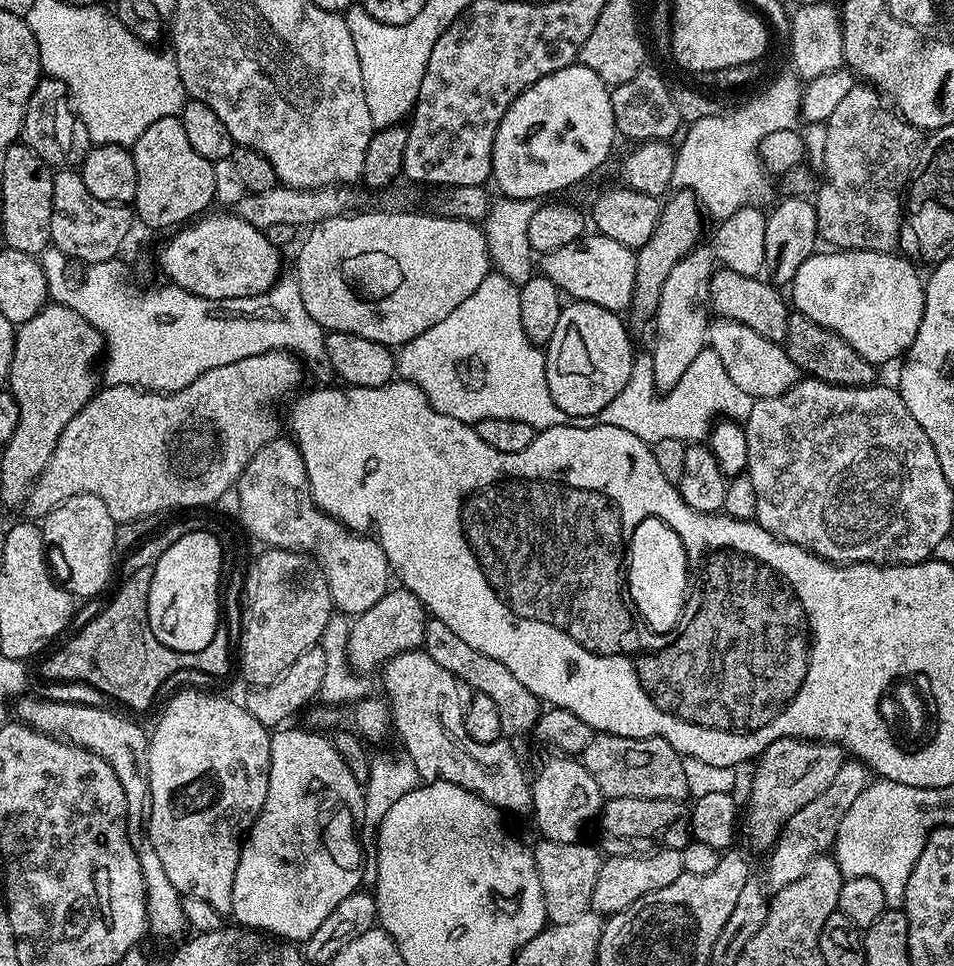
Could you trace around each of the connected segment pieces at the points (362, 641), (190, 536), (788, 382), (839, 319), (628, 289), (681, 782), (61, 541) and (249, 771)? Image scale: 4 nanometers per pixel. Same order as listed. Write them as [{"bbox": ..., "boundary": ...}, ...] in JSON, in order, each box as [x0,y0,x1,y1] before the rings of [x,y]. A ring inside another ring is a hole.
[{"bbox":[348,587,430,674],"boundary":[[[393,587],[385,596],[378,598],[370,610],[351,621],[349,630],[348,660],[356,672],[369,674],[383,669],[384,663],[403,652],[423,649],[426,626],[430,613],[423,602],[409,588]]]},{"bbox":[148,530,226,651],"boundary":[[[212,530],[190,532],[178,538],[151,569],[148,617],[154,638],[176,651],[200,651],[222,624],[222,573],[226,548]]]},{"bbox":[708,318,802,400],"boundary":[[[716,318],[708,325],[708,347],[722,358],[722,366],[726,366],[726,374],[730,374],[731,380],[741,388],[744,393],[750,394],[753,400],[762,398],[778,398],[780,394],[786,394],[795,384],[799,384],[802,373],[799,366],[792,361],[783,343],[762,338],[758,330],[750,330],[750,326],[742,326],[742,322],[734,322],[723,318]]]},{"bbox":[790,250,924,366],"boundary":[[[817,250],[812,253],[790,285],[790,304],[818,326],[841,336],[873,366],[899,361],[922,326],[924,285],[922,276],[908,260],[890,252]]]},{"bbox":[539,234,636,313],"boundary":[[[585,234],[562,250],[543,253],[539,271],[554,282],[565,297],[585,300],[611,312],[627,313],[636,292],[636,252],[599,234]]]},{"bbox":[582,732,689,800],"boundary":[[[609,732],[593,735],[590,746],[582,753],[582,763],[590,770],[590,778],[598,782],[601,797],[614,798],[658,798],[659,800],[689,799],[686,771],[681,756],[670,742],[660,736],[635,740],[615,736]]]},{"bbox":[42,494,117,597],"boundary":[[[82,494],[59,504],[42,520],[44,539],[60,551],[68,567],[66,587],[73,597],[96,596],[108,584],[112,576],[112,556],[117,555],[114,530],[117,520],[110,518],[102,498]]]},{"bbox":[148,690,272,918],"boundary":[[[180,690],[177,695],[164,708],[156,729],[151,729],[148,741],[148,777],[150,778],[150,798],[154,798],[154,806],[150,806],[150,842],[154,842],[154,850],[158,855],[162,866],[166,870],[170,882],[180,892],[181,897],[193,896],[202,898],[208,902],[222,918],[232,916],[232,903],[234,902],[234,870],[238,870],[238,858],[240,846],[244,843],[245,836],[252,828],[252,823],[258,818],[258,814],[264,811],[266,802],[266,790],[268,789],[268,775],[270,774],[270,742],[272,741],[269,729],[254,718],[244,709],[243,703],[227,700],[224,696],[215,696],[212,690]]]}]

